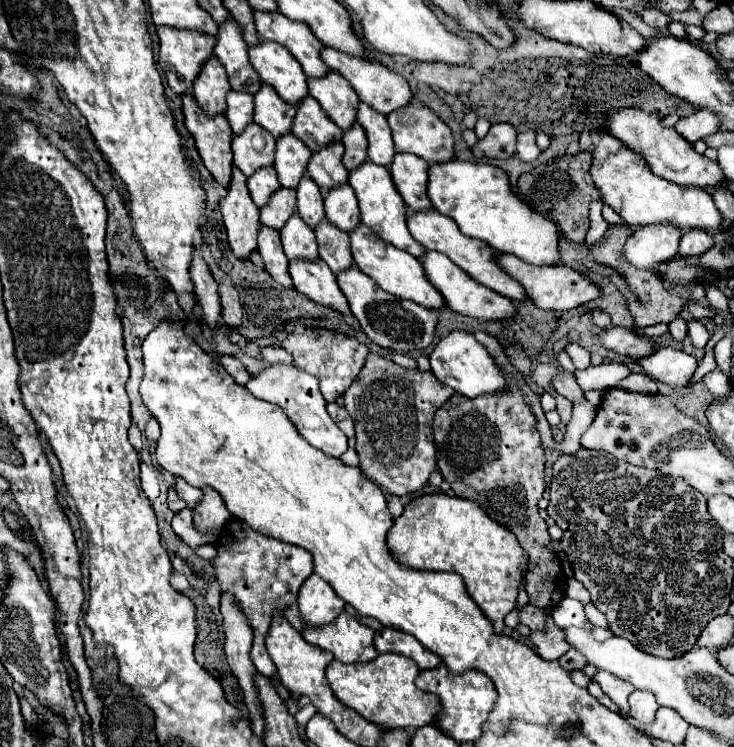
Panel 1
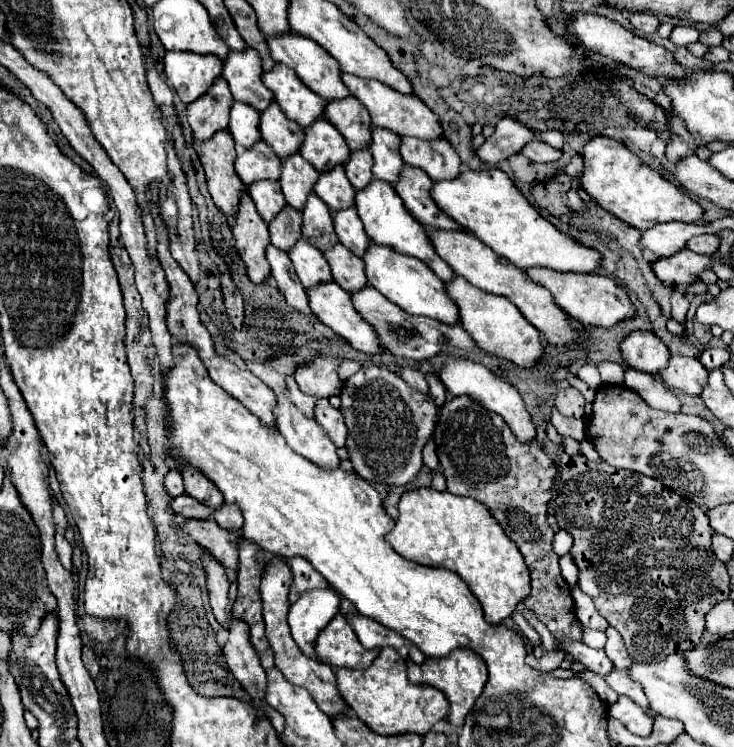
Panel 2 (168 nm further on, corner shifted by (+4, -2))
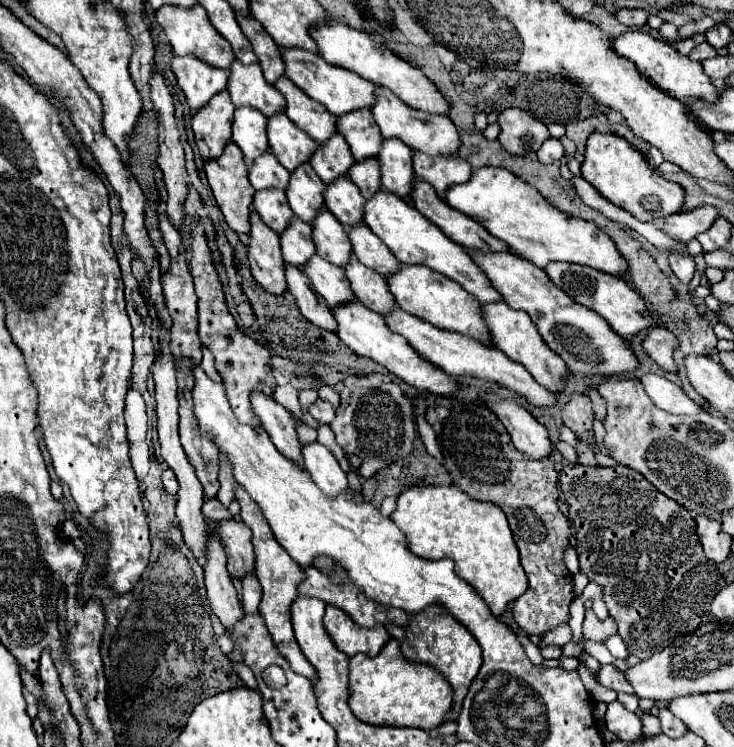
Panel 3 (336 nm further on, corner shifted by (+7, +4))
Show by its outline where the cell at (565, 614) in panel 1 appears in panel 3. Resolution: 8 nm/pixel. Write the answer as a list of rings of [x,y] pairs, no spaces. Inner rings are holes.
[[[611,636],[611,638],[605,642],[605,646],[609,648],[609,652],[611,652],[615,658],[627,658],[627,656],[629,656],[627,646],[625,646],[625,642],[623,642],[619,636]]]

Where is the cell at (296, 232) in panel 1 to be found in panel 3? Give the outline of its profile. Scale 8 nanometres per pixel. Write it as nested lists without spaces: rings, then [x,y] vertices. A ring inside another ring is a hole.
[[[313,256],[303,272],[311,280],[315,292],[321,294],[331,308],[339,308],[341,304],[347,304],[355,298],[345,270],[329,264],[321,256]]]

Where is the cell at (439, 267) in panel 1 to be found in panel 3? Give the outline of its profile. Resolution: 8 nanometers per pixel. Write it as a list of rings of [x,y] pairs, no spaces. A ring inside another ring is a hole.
[[[505,302],[485,304],[485,306],[481,306],[481,310],[483,310],[483,316],[485,316],[485,322],[489,324],[495,348],[505,352],[513,362],[523,364],[527,368],[527,372],[541,386],[549,388],[549,392],[557,394],[565,388],[565,378],[569,376],[569,368],[561,360],[561,356],[557,356],[553,350],[549,350],[547,344],[541,340],[535,324],[529,320],[529,314],[525,314],[521,310],[511,310]]]

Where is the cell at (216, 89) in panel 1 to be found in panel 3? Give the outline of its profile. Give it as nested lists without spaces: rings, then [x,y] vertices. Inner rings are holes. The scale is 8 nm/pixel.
[[[219,92],[193,116],[195,142],[203,160],[215,160],[223,154],[231,140],[233,112],[235,108],[229,100],[229,92]]]

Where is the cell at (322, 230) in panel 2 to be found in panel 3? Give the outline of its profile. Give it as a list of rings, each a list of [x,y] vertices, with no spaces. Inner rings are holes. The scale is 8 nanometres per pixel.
[[[323,210],[315,218],[313,240],[317,244],[317,254],[321,258],[325,258],[331,264],[341,266],[341,268],[349,264],[349,258],[353,254],[353,246],[349,242],[345,228],[339,224],[339,220],[329,210]]]

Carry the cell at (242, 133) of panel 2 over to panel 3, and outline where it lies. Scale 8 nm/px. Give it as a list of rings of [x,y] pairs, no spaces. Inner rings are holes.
[[[237,108],[233,120],[233,142],[241,148],[245,158],[255,160],[267,148],[267,118],[253,108]]]

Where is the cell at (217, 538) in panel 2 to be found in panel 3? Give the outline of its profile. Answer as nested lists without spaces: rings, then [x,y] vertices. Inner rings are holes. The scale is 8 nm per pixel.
[[[237,520],[219,522],[219,536],[227,548],[227,570],[231,578],[245,578],[255,572],[255,554],[251,542],[251,530]]]

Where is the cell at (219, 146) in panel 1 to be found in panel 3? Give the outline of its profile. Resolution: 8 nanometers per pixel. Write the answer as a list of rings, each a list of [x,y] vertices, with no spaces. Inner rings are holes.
[[[231,142],[225,146],[225,152],[221,154],[221,158],[205,162],[205,174],[207,174],[213,196],[219,204],[229,228],[235,230],[237,234],[249,234],[249,230],[251,230],[249,228],[249,216],[253,212],[255,188],[249,184],[249,178],[247,178],[249,170],[247,170],[247,164],[245,164],[245,158],[243,158],[243,152],[239,150],[239,146]]]

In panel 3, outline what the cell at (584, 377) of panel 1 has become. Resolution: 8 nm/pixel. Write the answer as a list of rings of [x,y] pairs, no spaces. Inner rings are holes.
[[[647,374],[641,378],[641,384],[649,398],[665,412],[671,414],[699,414],[705,412],[697,402],[693,402],[677,384],[669,382],[663,376]]]

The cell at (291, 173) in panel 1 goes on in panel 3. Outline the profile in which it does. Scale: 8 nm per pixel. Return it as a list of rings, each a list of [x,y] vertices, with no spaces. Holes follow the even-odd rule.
[[[301,164],[301,168],[291,174],[287,188],[287,200],[293,214],[303,222],[313,224],[315,216],[325,208],[325,188],[327,186],[313,172],[311,164]]]

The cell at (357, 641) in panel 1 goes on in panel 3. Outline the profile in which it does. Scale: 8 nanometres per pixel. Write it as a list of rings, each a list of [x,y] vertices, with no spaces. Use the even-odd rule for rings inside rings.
[[[331,604],[327,606],[323,622],[335,646],[347,656],[355,656],[361,652],[373,658],[389,640],[385,626],[377,624],[375,628],[359,628],[359,624],[355,624],[341,608],[335,608]]]

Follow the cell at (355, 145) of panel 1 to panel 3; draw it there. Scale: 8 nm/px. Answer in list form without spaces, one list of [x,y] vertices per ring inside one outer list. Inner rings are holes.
[[[375,158],[357,162],[355,166],[351,166],[349,178],[359,186],[365,200],[369,200],[369,196],[373,198],[373,194],[377,190],[381,190],[381,170],[379,170],[379,162]]]

